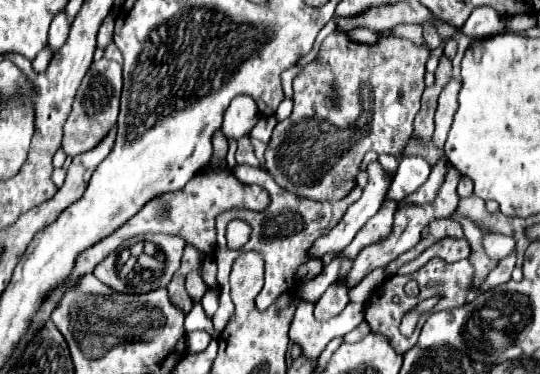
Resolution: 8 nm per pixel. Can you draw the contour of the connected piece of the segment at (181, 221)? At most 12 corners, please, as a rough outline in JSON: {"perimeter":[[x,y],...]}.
{"perimeter":[[227,168],[195,174],[183,190],[147,202],[81,254],[71,278],[91,272],[121,242],[173,234],[211,254],[223,210],[269,206]]}

